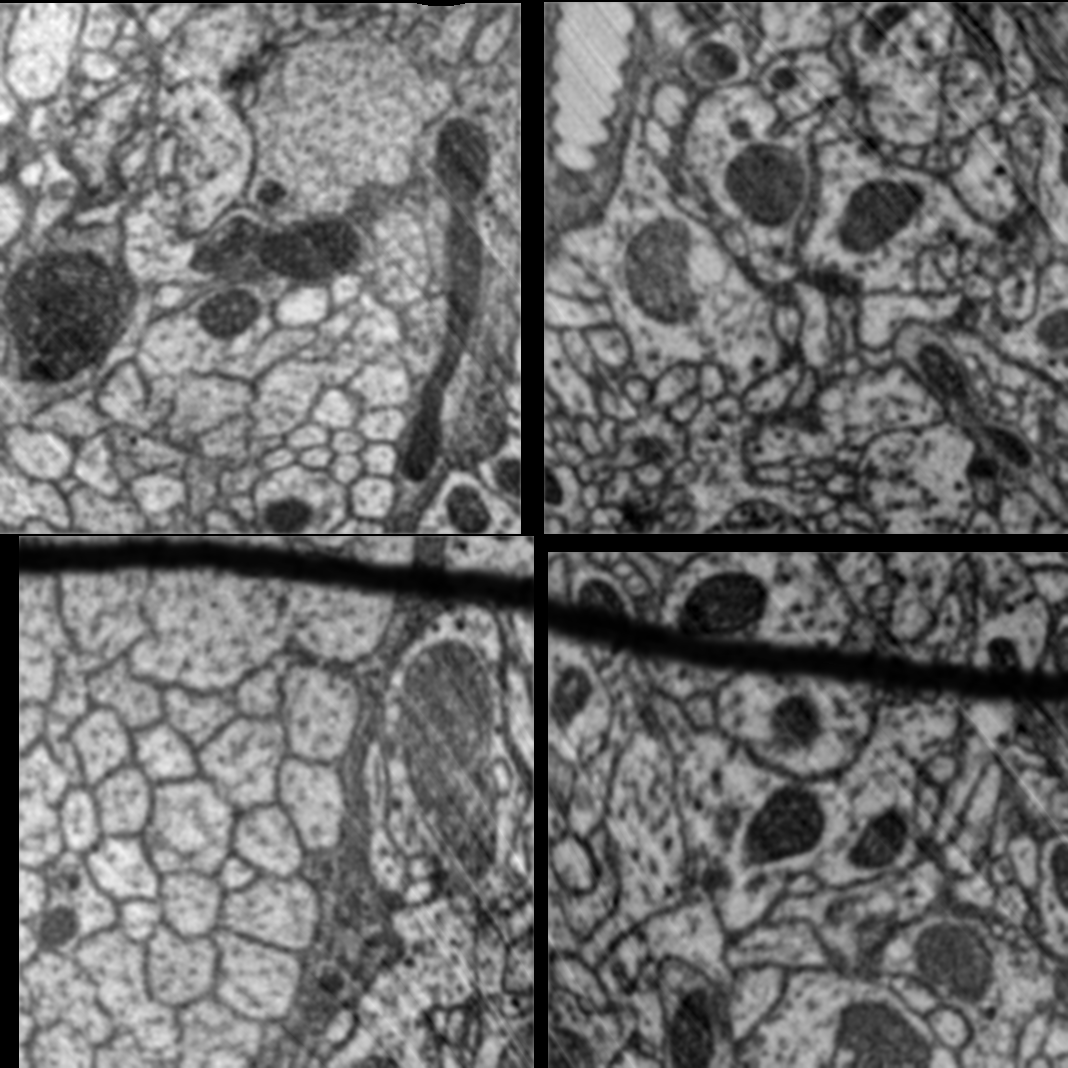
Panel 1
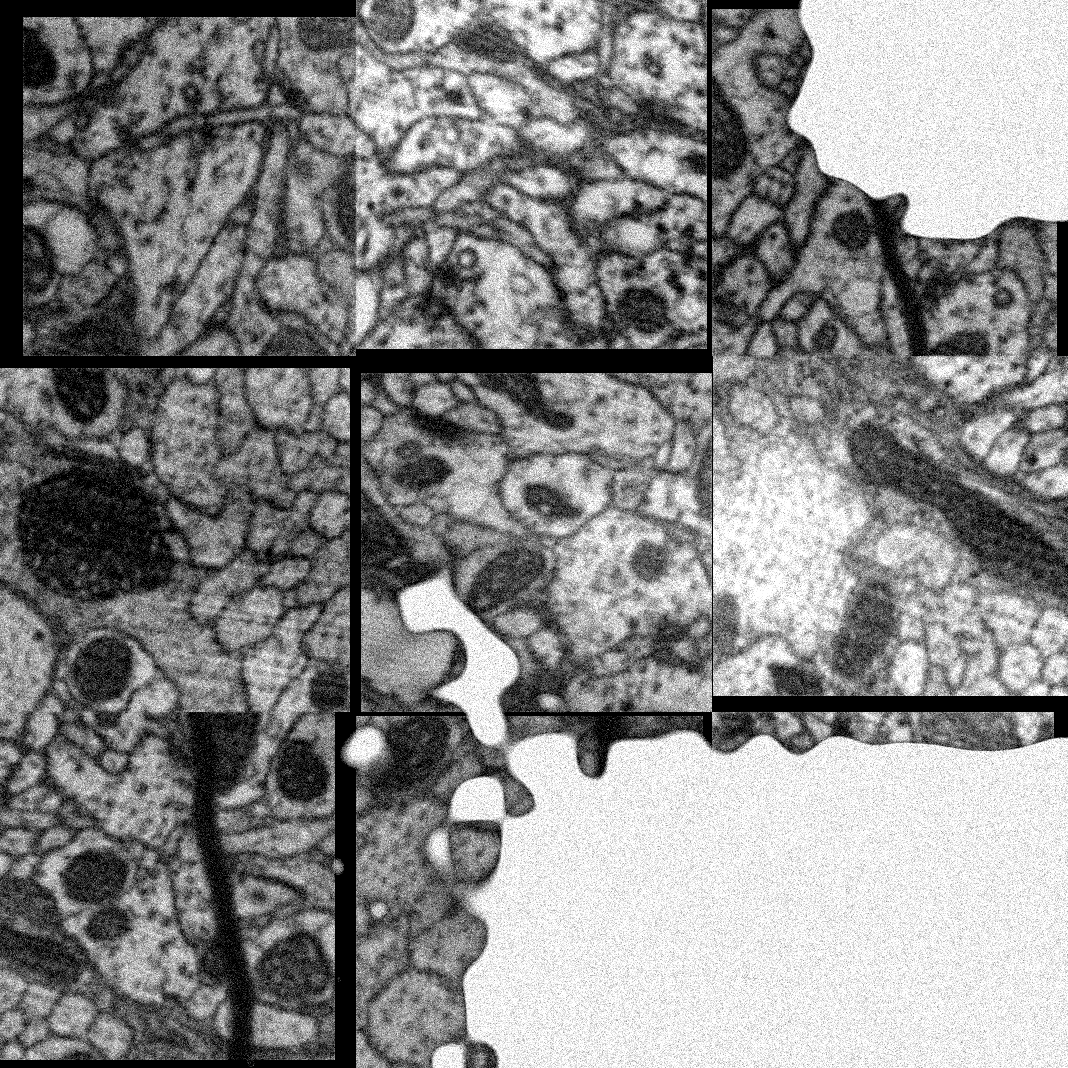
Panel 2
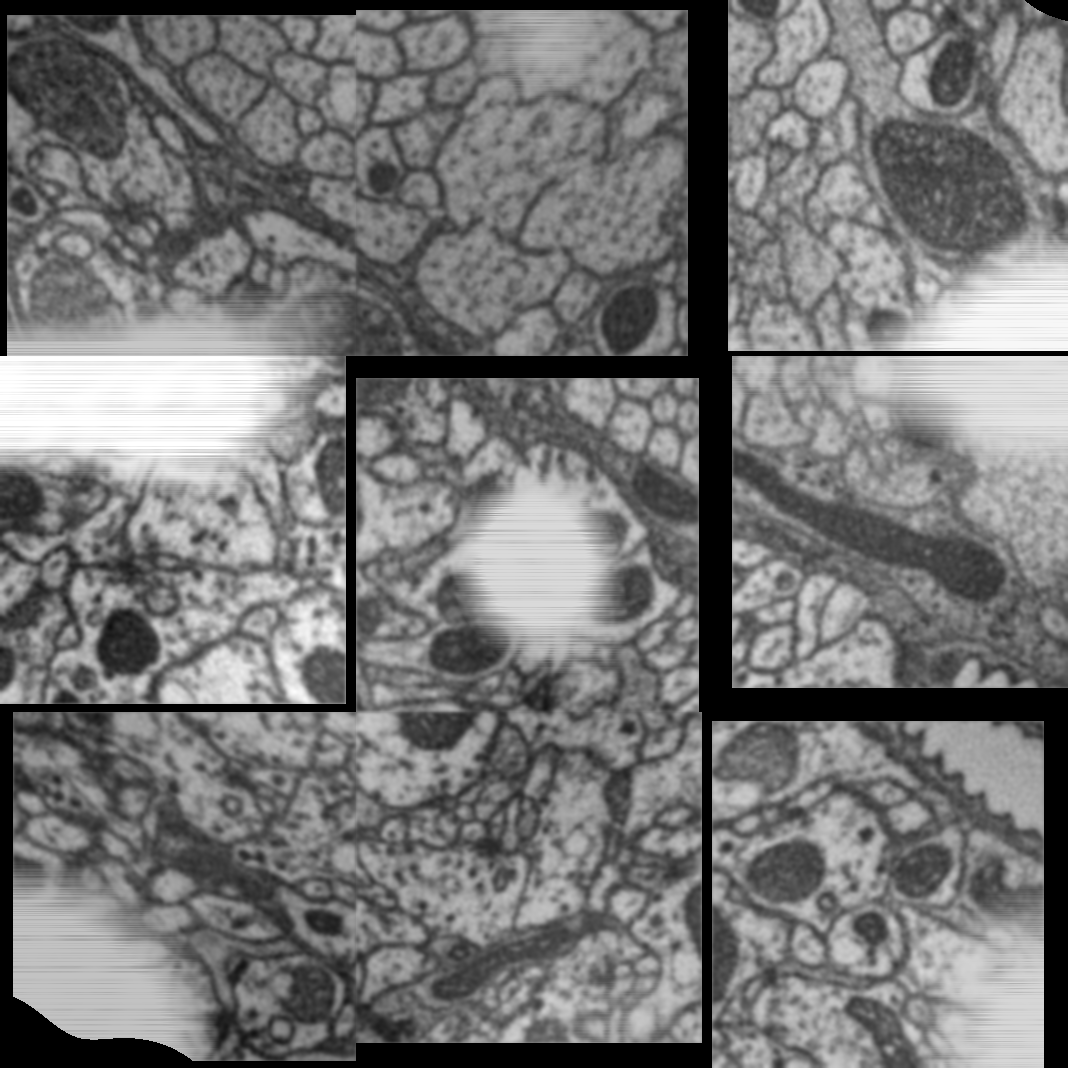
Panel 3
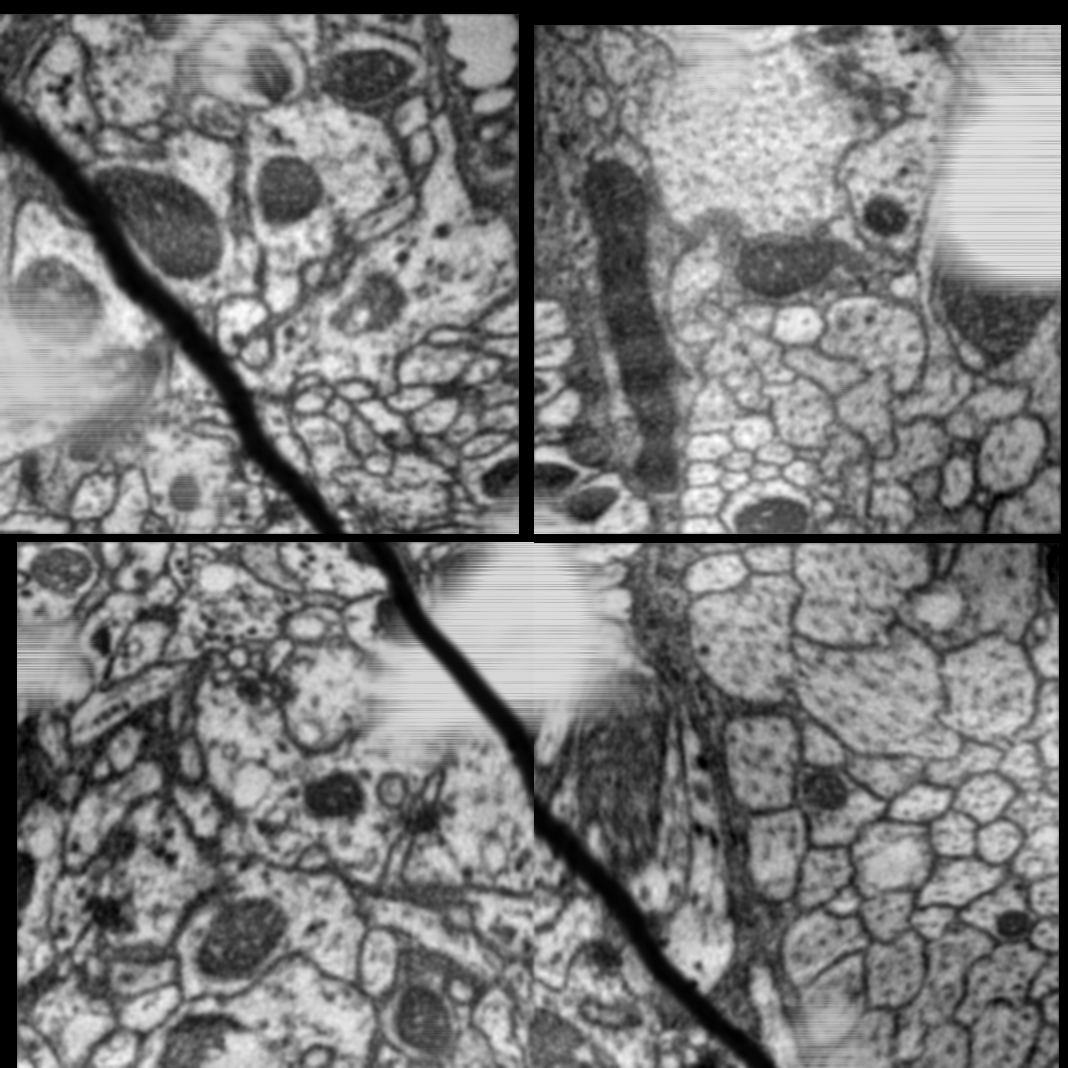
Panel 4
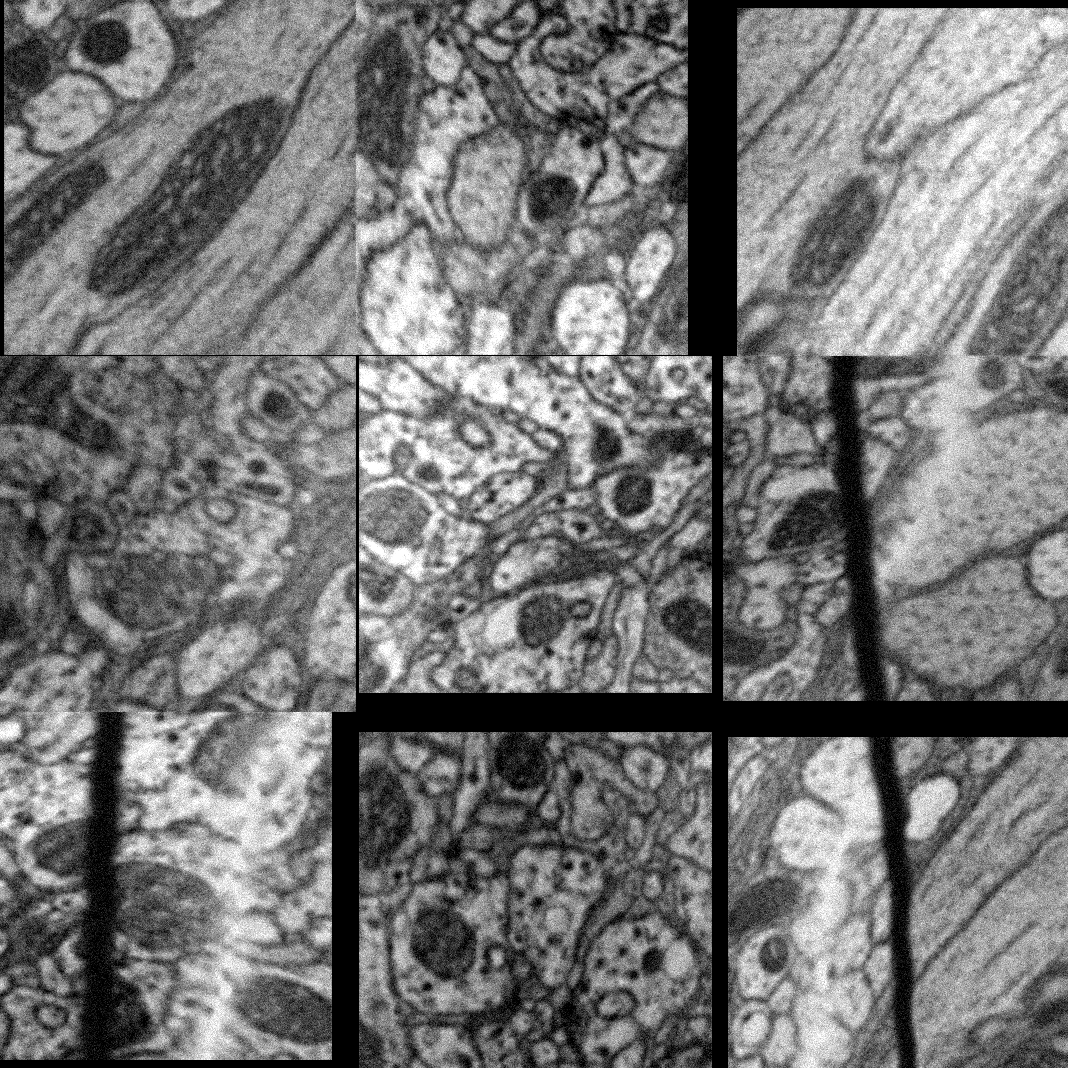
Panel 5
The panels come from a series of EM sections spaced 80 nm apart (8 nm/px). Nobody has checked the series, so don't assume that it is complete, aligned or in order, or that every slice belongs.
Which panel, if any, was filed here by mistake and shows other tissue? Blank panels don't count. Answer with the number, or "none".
5

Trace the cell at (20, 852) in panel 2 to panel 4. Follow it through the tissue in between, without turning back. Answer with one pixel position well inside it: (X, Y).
(502, 418)

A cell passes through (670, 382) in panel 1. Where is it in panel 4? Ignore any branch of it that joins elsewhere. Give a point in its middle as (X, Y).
(413, 494)

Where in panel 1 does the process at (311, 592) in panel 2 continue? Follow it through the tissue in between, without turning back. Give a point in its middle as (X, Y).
(113, 522)

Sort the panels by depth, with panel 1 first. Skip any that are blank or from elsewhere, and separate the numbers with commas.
1, 3, 4, 2

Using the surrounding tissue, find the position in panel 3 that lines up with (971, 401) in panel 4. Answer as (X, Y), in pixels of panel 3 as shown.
(845, 144)

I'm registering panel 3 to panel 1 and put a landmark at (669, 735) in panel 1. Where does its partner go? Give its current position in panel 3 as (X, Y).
(256, 581)

